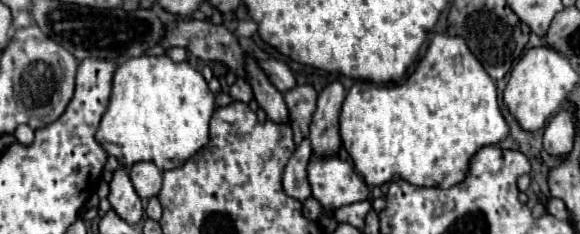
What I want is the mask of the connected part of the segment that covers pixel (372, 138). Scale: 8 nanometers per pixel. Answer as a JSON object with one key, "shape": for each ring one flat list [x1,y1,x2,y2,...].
{"shape":[[440,33,432,37,426,55,404,83,376,85,370,81,356,81,344,99,339,125,342,145,368,185,382,185,392,177,402,177,416,187,448,189,464,179,468,163,480,147,496,145,508,137,508,125,498,107,494,81,470,53,464,39]]}

